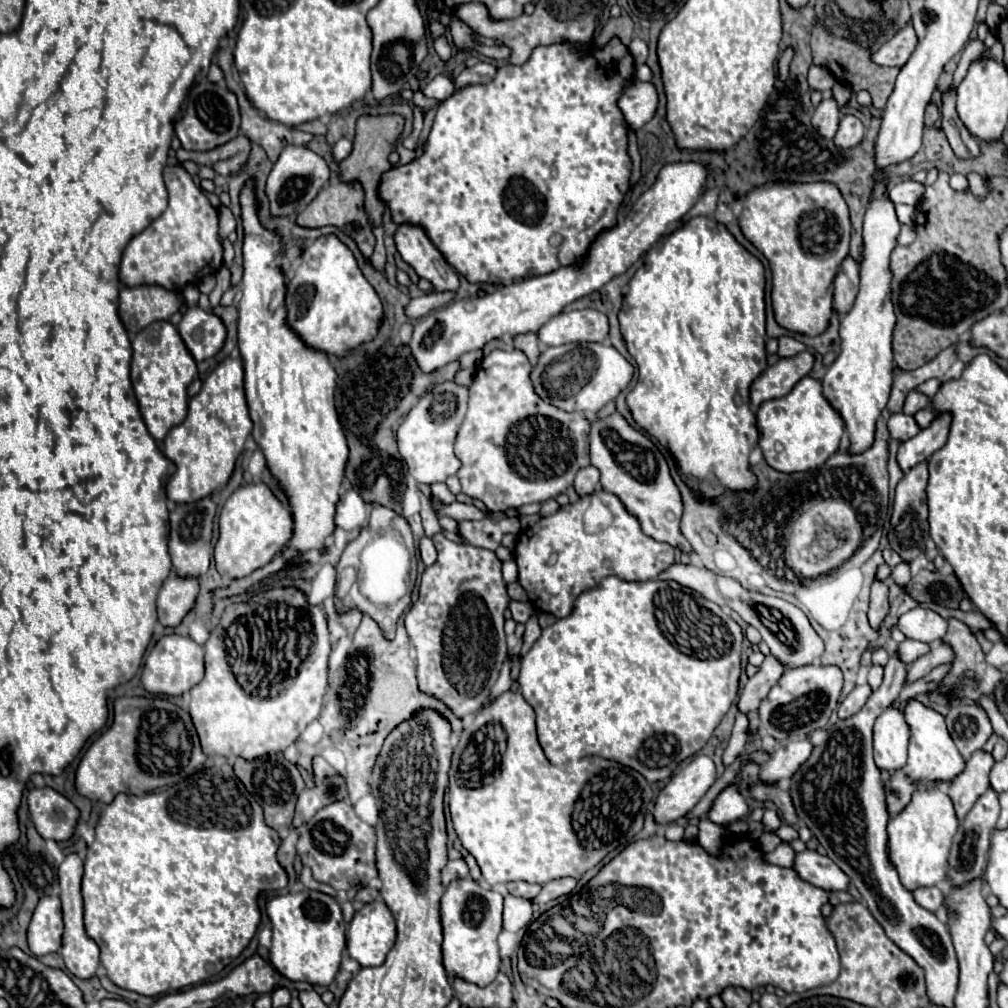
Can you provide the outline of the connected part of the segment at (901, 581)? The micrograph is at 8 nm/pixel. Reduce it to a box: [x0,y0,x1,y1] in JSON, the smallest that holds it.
[890,563,910,589]

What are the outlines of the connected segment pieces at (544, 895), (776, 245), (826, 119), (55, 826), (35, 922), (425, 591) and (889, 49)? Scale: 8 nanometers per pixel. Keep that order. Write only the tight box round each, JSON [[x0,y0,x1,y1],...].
[[536,877,578,905],[738,181,850,335],[814,97,840,137],[28,787,80,841],[28,895,62,957],[404,532,510,719],[874,23,916,67]]

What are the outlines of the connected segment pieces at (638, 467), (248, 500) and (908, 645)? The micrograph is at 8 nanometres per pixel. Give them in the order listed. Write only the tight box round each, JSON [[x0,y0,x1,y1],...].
[[590,411,692,551],[214,481,294,579],[898,639,930,663]]

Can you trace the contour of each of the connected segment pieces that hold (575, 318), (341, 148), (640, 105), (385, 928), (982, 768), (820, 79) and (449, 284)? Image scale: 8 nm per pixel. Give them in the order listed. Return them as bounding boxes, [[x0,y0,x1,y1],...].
[[536,309,608,347],[332,139,352,161],[618,81,658,129],[346,899,396,967],[948,751,994,821],[808,65,836,91],[394,225,460,291]]

